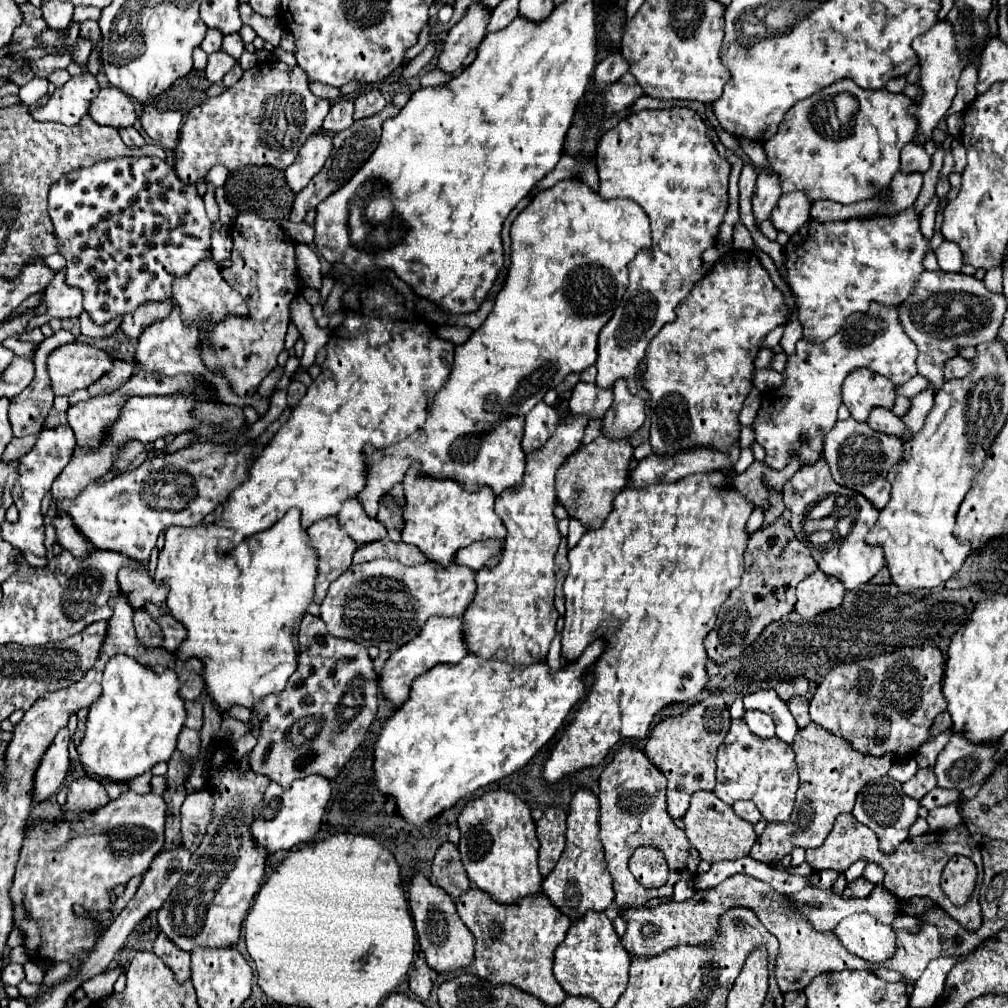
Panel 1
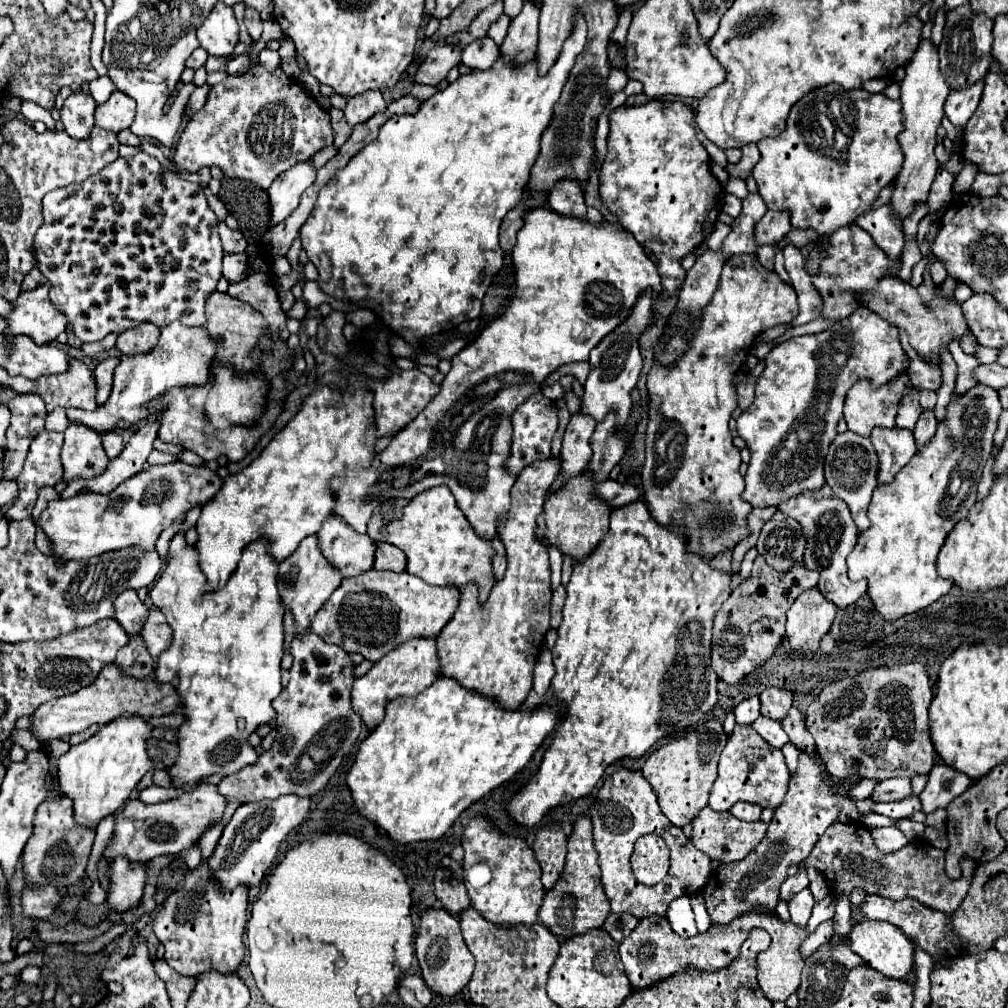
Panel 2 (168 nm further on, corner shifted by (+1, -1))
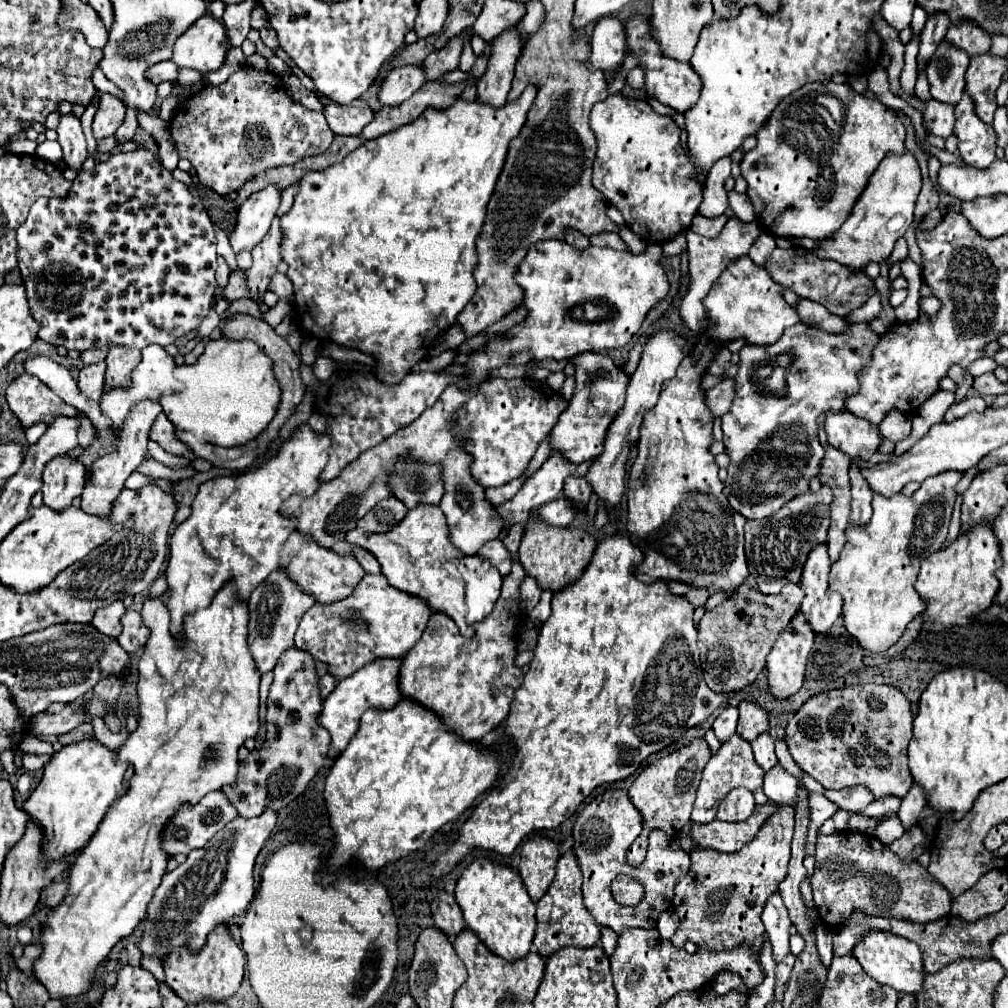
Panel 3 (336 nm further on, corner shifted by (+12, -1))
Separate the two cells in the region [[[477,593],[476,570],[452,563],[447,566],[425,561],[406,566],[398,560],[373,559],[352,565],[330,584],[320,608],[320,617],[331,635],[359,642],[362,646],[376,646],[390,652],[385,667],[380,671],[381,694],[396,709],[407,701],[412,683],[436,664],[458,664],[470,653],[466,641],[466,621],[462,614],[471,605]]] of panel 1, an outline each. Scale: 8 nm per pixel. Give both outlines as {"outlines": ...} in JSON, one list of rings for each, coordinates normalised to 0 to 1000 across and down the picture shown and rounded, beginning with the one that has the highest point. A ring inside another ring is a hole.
{"outlines":[[[[370,555],[349,561],[327,579],[317,603],[317,612],[328,630],[356,637],[359,641],[373,641],[376,646],[390,648],[416,630],[428,611],[458,611],[473,588],[472,565],[448,559],[443,562],[422,557],[403,562],[395,556]]],[[[428,611],[425,613],[416,630],[400,639],[398,643],[387,649],[382,662],[377,666],[378,688],[385,693],[393,703],[404,695],[409,678],[415,671],[425,667],[433,659],[454,659],[466,648],[462,636],[462,616],[459,611]]]]}

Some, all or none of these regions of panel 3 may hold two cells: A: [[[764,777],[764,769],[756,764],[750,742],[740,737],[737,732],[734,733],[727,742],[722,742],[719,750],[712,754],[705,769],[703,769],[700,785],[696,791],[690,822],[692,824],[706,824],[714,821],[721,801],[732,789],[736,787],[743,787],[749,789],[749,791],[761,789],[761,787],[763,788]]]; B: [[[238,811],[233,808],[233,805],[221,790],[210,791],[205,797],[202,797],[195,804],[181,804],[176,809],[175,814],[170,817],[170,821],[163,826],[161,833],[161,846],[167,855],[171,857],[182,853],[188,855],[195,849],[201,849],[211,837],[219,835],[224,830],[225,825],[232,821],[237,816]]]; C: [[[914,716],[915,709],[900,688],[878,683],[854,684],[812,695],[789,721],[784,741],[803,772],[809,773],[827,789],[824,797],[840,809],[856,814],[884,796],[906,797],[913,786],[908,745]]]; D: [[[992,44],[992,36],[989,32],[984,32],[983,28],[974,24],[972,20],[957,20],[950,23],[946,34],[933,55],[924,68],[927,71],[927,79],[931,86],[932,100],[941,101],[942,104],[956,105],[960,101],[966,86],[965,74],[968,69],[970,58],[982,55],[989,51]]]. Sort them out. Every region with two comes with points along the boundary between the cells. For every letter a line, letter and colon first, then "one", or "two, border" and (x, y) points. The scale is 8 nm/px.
A: one
B: one
C: two, border (827, 790), (862, 784), (876, 799)
D: two, border (945, 39), (960, 47), (970, 57)

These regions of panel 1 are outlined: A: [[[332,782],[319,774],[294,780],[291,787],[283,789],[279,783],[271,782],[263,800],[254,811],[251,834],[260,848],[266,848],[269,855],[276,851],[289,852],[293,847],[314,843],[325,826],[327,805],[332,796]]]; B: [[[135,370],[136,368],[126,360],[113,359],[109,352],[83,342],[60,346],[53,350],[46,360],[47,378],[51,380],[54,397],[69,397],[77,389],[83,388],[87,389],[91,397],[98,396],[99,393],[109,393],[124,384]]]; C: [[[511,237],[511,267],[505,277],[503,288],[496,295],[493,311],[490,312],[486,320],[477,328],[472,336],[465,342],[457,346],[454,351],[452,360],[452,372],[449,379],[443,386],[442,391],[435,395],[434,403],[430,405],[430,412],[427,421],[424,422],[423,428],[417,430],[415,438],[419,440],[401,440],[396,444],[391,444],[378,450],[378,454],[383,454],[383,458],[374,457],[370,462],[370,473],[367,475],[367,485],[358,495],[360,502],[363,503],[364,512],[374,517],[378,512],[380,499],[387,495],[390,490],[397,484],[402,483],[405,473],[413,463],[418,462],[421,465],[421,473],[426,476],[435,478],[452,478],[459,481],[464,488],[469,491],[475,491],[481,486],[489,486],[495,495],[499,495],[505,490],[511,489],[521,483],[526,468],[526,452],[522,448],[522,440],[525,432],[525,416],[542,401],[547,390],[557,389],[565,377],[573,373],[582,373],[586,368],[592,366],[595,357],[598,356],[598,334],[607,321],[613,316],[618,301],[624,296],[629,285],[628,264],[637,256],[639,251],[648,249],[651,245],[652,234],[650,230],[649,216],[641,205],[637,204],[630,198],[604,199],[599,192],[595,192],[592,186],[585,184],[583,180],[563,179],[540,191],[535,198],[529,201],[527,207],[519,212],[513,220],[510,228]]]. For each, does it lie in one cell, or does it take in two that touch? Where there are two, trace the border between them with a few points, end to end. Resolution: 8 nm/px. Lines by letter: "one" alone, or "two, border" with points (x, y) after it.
A: one
B: two, border (114, 359), (111, 367), (95, 379), (87, 388)
C: one

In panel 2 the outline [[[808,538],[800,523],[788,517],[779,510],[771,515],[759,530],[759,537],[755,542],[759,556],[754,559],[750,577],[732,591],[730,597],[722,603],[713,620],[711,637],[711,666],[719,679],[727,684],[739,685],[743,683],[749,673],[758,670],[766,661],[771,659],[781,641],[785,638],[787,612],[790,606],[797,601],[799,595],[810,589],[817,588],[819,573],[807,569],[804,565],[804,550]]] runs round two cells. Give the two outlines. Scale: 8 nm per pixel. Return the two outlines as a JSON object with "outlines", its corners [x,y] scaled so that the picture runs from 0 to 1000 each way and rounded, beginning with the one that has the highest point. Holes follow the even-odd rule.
{"outlines":[[[[773,506],[765,511],[765,514],[758,519],[758,522],[753,526],[753,533],[749,538],[749,543],[752,545],[753,552],[760,556],[760,560],[764,561],[769,567],[780,568],[784,567],[788,562],[798,562],[798,546],[802,534],[795,523],[794,519],[782,513]]],[[[756,552],[748,555],[744,572],[726,586],[724,592],[716,598],[707,615],[705,632],[705,661],[713,674],[721,679],[733,680],[737,678],[743,668],[752,665],[760,656],[765,654],[775,636],[779,633],[781,607],[791,596],[793,590],[804,584],[811,583],[813,568],[801,564],[799,562],[788,562],[784,567],[773,568],[760,560]]]]}

